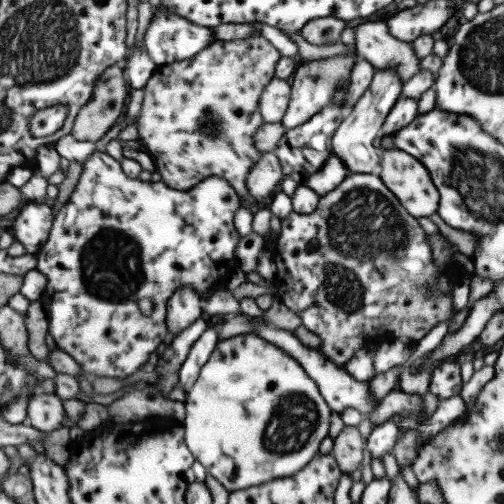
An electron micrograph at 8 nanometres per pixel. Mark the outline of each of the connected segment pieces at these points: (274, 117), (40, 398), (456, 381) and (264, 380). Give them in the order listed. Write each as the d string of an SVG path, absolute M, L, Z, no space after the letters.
M274 77L264 91L259 108L263 111L264 118L268 123L283 122L291 103L292 93L292 81Z
M40 392L28 405L28 423L44 433L54 432L64 427L66 408L63 398L56 392Z
M441 361L429 369L432 375L429 381L429 391L440 401L461 394L463 382L459 365L458 361Z
M248 333L228 340L219 342L217 349L212 354L208 364L203 366L198 382L194 384L194 388L190 392L186 392L186 410L188 416L181 424L186 430L186 444L188 448L194 452L196 459L207 469L208 474L215 476L228 490L238 491L251 489L253 486L260 486L279 478L286 478L304 470L314 455L322 449L322 444L327 438L328 424L330 424L330 408L329 403L323 397L319 390L319 385L310 375L307 374L305 366L294 355L284 350L282 346L270 342L266 338L262 338L256 333Z

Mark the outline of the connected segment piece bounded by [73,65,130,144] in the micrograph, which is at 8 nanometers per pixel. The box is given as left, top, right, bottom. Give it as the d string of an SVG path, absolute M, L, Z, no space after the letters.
M120 65L111 66L99 78L93 99L83 107L77 118L73 136L99 144L114 129L126 110L130 88L125 70Z

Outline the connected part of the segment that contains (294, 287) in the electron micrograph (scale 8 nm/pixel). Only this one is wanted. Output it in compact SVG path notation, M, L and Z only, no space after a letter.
M351 174L336 189L319 198L318 206L312 213L300 214L295 211L283 220L282 238L280 238L280 244L278 244L277 252L274 254L276 264L279 266L276 278L278 297L303 319L304 328L321 338L322 344L318 350L332 359L341 369L346 370L346 364L352 361L356 352L370 342L388 342L401 337L419 341L438 322L452 318L452 314L455 312L452 290L451 292L443 292L435 286L437 269L431 252L432 245L430 245L429 237L418 223L418 219L404 209L404 206L396 199L391 190L382 183L378 175Z

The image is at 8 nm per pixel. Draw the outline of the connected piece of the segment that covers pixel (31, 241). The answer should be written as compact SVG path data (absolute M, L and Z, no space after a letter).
M27 202L17 213L12 230L31 254L39 254L49 242L56 221L53 202Z

